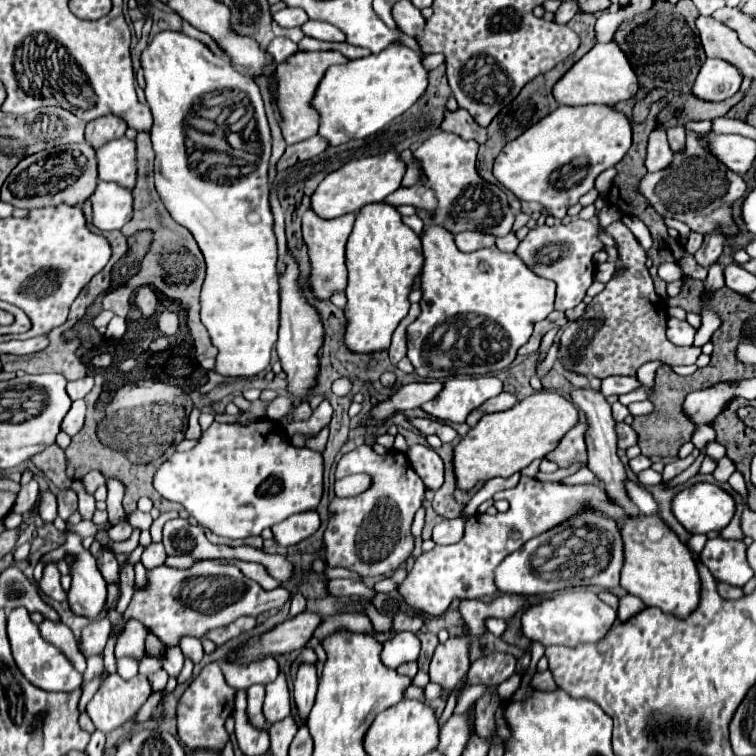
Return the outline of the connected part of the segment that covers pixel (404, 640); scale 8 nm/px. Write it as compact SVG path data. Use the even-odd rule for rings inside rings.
M400 632L384 644L382 662L388 668L398 668L404 662L416 660L420 652L420 640L412 632Z

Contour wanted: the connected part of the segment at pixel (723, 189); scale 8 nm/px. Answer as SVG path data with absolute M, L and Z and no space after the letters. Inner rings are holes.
M688 132L686 138L684 152L676 154L674 162L666 170L646 174L640 182L640 192L648 198L660 216L676 218L688 224L688 228L694 232L708 234L718 226L726 236L736 234L736 226L728 226L732 220L730 206L734 200L742 198L746 182L742 182L736 172L730 172L724 164L716 162L716 158L712 158L712 154L700 146L696 132Z

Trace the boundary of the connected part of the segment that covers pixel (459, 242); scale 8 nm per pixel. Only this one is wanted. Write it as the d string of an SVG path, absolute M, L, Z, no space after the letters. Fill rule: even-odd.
M466 230L466 232L456 234L456 246L462 252L474 252L478 248L486 248L492 244L494 244L494 236L478 232L478 230Z

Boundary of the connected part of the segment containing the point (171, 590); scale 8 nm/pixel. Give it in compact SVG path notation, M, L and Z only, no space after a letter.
M198 562L188 570L174 570L160 566L148 572L148 588L144 592L134 592L130 606L124 612L120 630L128 618L140 620L150 628L166 646L178 644L182 636L202 636L204 632L226 626L238 616L258 616L260 612L280 608L288 600L288 590L274 588L264 590L258 582L250 578L238 578L234 566L218 562Z

